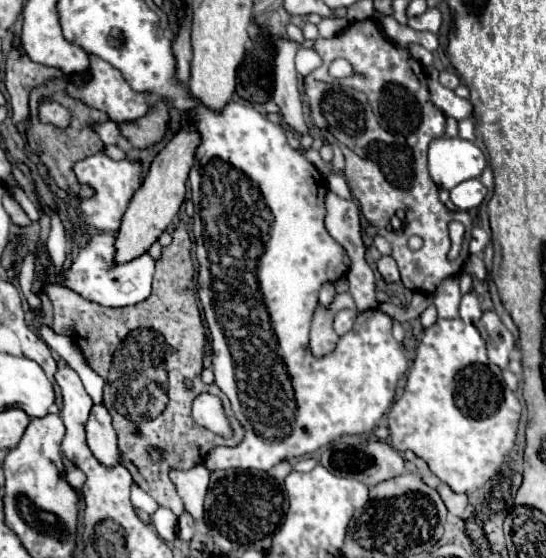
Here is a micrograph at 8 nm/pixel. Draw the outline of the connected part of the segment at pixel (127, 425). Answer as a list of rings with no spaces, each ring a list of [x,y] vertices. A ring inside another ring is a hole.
[[[179,221],[177,229],[173,231],[173,243],[163,249],[163,255],[157,261],[153,293],[143,303],[111,309],[91,303],[77,293],[71,295],[71,299],[63,299],[63,311],[67,311],[67,315],[75,315],[75,319],[83,319],[83,335],[79,335],[77,343],[79,351],[83,353],[87,365],[105,381],[103,403],[113,417],[113,427],[119,439],[121,463],[131,471],[135,483],[145,493],[149,493],[161,507],[171,509],[177,517],[183,513],[183,503],[175,491],[175,485],[169,479],[169,471],[189,471],[195,465],[203,463],[211,447],[237,445],[243,437],[243,429],[239,427],[239,423],[233,437],[227,439],[215,435],[205,427],[199,427],[191,417],[191,405],[197,395],[213,393],[221,399],[225,395],[215,385],[205,385],[201,381],[205,331],[201,325],[201,315],[193,291],[195,269],[189,255],[189,247],[189,233]],[[137,329],[141,329],[143,333],[137,335]],[[151,331],[163,335],[165,343],[171,347],[169,353],[151,351]],[[185,377],[193,381],[193,391],[185,389]],[[149,447],[163,447],[167,451],[163,463],[153,465],[147,459]]]

